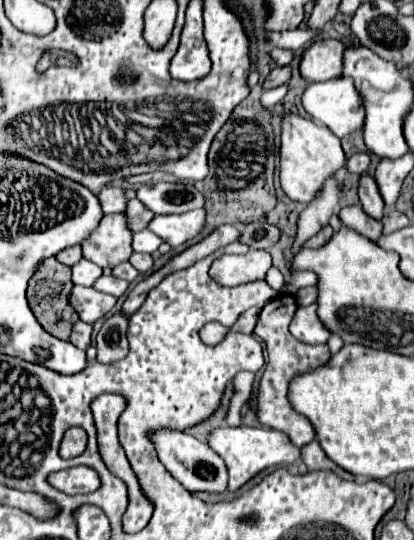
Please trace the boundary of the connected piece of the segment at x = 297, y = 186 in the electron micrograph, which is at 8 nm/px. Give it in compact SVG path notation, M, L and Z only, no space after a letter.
M291 112L283 114L283 120L281 120L279 156L281 156L281 170L279 170L281 188L291 200L303 202L303 204L311 202L311 198L323 186L325 178L329 178L331 174L339 172L345 166L345 154L341 150L339 138L331 134L327 126L315 124L313 120Z

